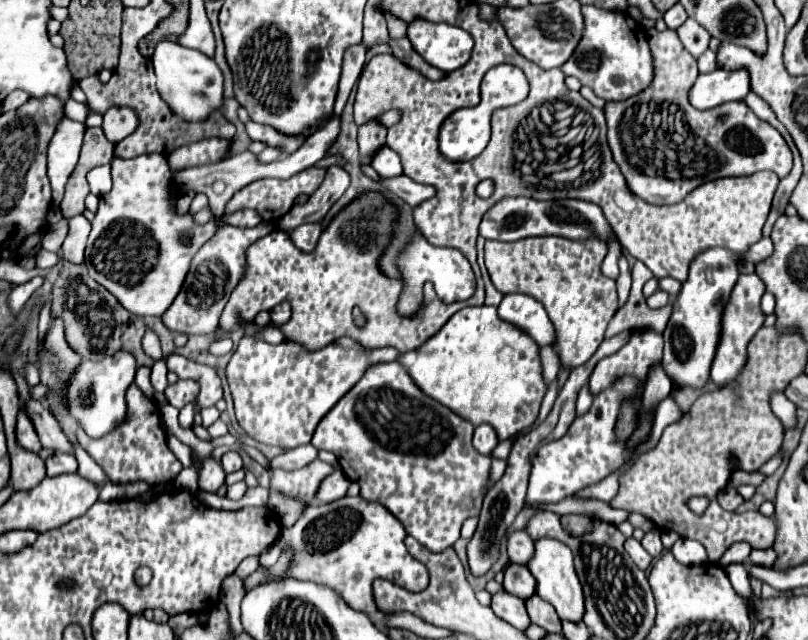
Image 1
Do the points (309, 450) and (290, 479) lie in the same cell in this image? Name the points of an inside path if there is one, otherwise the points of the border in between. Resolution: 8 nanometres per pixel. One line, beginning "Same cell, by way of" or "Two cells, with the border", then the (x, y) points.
Two cells, with the border (272, 470), (279, 467), (284, 470), (302, 469), (304, 468), (304, 466), (307, 466), (308, 464), (311, 464), (314, 460), (318, 459)

